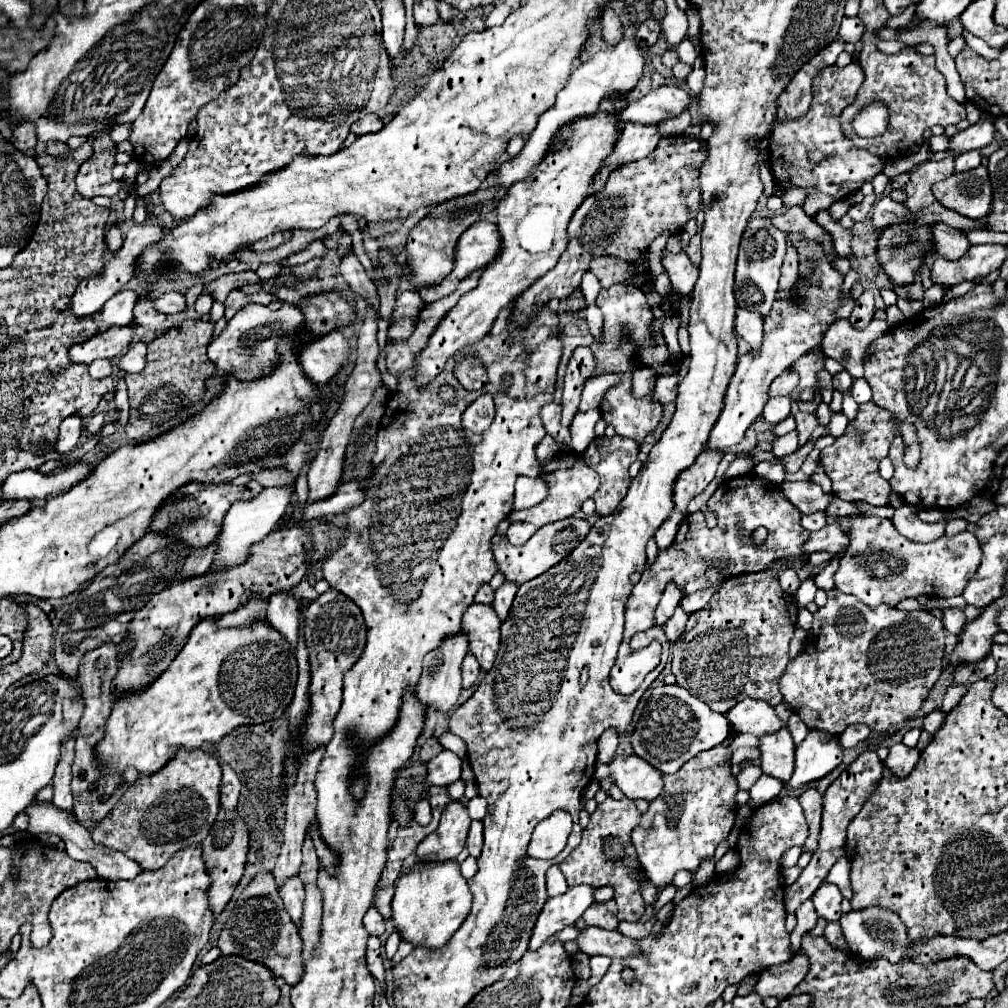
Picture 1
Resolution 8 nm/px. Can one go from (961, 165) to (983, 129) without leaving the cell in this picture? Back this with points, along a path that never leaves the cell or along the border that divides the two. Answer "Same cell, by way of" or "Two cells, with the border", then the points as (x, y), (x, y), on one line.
Two cells, with the border (954, 156), (959, 156), (960, 154), (969, 151), (979, 150)

